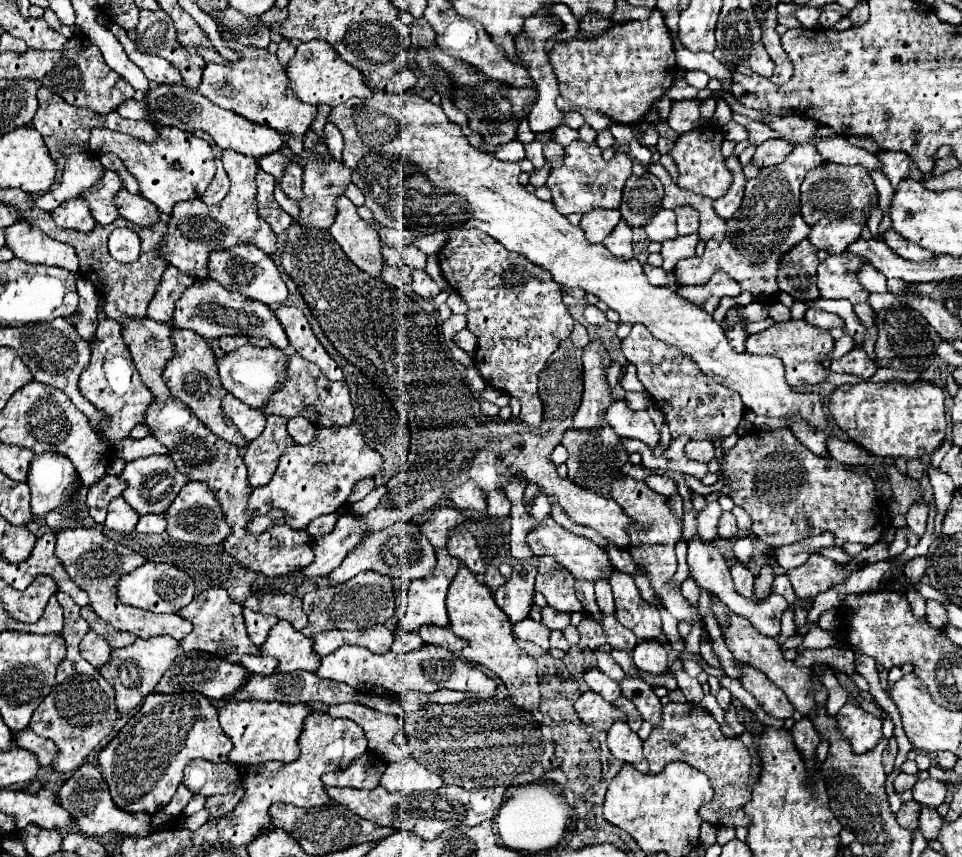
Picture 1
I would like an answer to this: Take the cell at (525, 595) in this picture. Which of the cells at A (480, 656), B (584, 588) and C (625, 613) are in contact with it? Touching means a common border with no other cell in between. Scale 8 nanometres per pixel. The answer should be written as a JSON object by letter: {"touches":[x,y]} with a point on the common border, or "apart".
{"A":{"touches":[500,607]},"B":"apart","C":"apart"}

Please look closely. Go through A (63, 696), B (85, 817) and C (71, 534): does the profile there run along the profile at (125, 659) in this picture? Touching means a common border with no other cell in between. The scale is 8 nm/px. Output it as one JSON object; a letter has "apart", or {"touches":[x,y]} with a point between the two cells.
{"A":{"touches":[114,690]},"B":"apart","C":{"touches":[159,635]}}

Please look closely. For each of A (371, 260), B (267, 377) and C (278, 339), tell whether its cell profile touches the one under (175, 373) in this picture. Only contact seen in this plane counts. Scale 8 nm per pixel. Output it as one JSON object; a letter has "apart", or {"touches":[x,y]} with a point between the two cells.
{"A":"apart","B":{"touches":[218,375]},"C":{"touches":[191,330]}}

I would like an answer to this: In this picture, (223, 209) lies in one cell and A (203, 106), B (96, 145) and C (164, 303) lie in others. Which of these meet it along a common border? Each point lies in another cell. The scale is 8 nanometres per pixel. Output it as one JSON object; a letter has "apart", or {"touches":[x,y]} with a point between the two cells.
{"A":{"touches":[240,153]},"B":{"touches":[181,201]},"C":{"touches":[182,272]}}

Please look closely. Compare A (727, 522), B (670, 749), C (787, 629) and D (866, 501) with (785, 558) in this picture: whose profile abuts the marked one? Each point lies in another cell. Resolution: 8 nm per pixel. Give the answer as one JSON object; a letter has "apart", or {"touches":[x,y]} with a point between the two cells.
{"A":"apart","B":"apart","C":"apart","D":{"touches":[807,537]}}

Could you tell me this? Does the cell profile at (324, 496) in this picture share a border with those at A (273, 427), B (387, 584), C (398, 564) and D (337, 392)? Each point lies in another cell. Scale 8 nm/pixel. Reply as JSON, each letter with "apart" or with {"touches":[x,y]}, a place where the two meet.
{"A":{"touches":[276,467]},"B":"apart","C":"apart","D":{"touches":[334,425]}}

